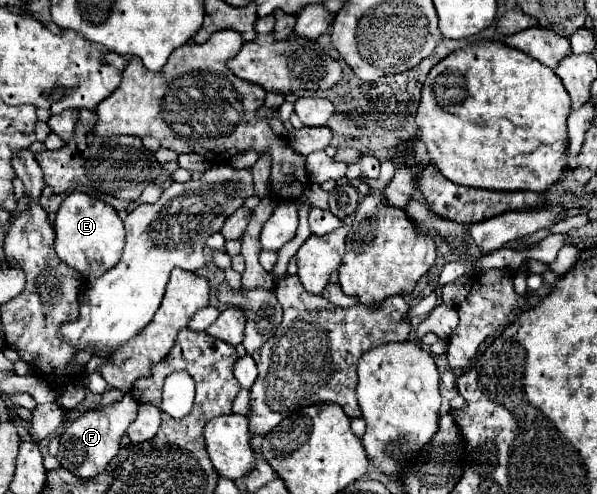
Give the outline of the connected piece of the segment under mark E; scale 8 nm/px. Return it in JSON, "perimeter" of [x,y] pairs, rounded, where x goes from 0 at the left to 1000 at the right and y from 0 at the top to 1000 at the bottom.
{"perimeter":[[[124,387],[104,407],[94,431],[90,468],[94,468],[90,500],[94,500],[97,520],[114,540],[141,557],[144,565],[161,565],[174,557],[181,545],[188,545],[198,532],[204,516],[204,500],[208,500],[204,443],[198,439],[191,419],[178,415],[174,407],[154,403],[144,391]]]}

